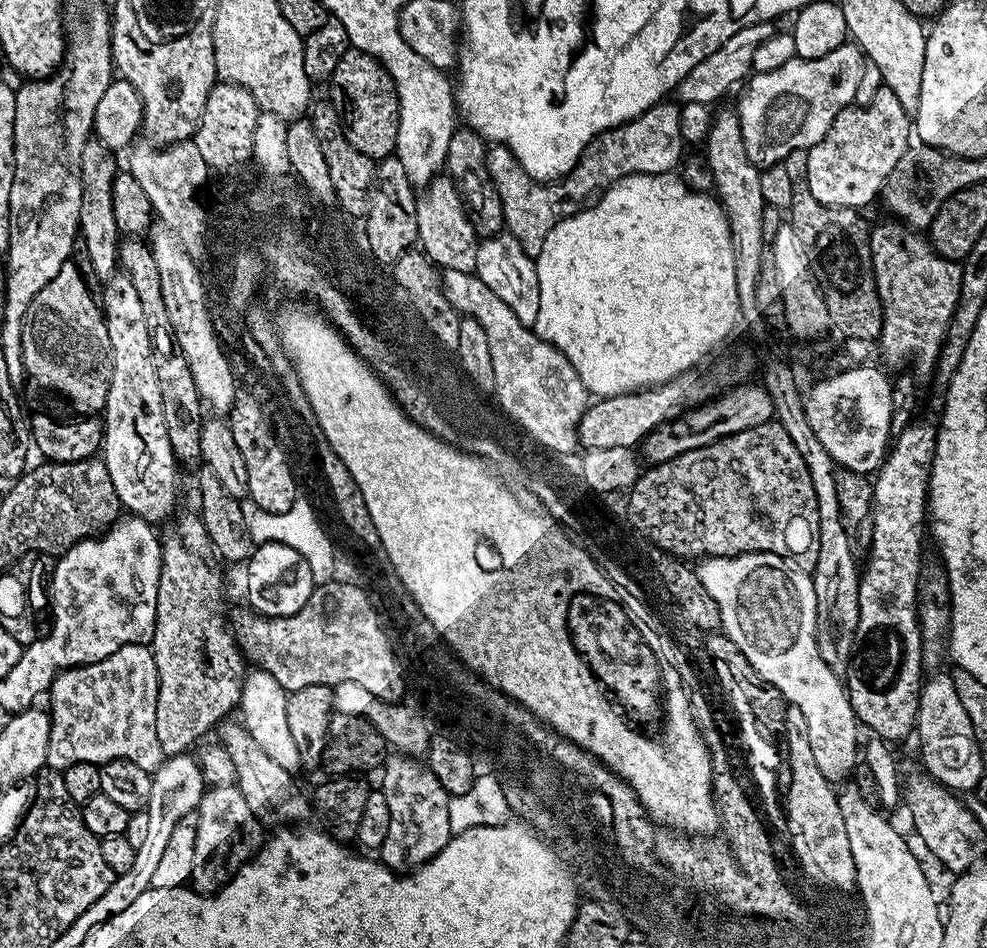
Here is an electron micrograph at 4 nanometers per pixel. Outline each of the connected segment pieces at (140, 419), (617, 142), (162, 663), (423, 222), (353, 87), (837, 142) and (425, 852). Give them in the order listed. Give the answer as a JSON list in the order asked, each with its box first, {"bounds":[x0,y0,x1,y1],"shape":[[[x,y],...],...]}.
[{"bounds":[102,270,178,526],"shape":[[[123,270],[117,271],[103,287],[102,311],[108,323],[112,347],[112,381],[108,401],[102,412],[102,459],[110,474],[110,482],[114,482],[114,490],[121,505],[131,515],[140,516],[156,526],[159,520],[167,521],[177,511],[178,461],[166,434],[166,418],[162,418],[158,377],[154,362],[151,361],[150,335],[146,330],[141,299],[134,290],[131,278]]]},{"bounds":[486,102,684,258],"shape":[[[661,102],[654,105],[648,112],[643,112],[638,118],[634,118],[628,124],[619,124],[617,128],[606,130],[600,136],[596,136],[588,144],[588,151],[580,157],[578,163],[559,180],[545,182],[535,180],[514,158],[514,154],[504,144],[492,144],[486,154],[486,170],[498,190],[498,198],[502,198],[502,210],[507,231],[526,250],[526,254],[533,258],[540,255],[542,242],[546,242],[546,234],[558,226],[566,218],[578,214],[582,209],[596,203],[603,196],[604,191],[614,186],[622,178],[637,176],[638,174],[662,174],[672,172],[675,164],[679,162],[680,155],[684,152],[684,128],[680,125],[681,109],[675,103]]]},{"bounds":[150,511,246,757],"shape":[[[195,511],[179,516],[171,521],[172,529],[162,536],[156,625],[150,641],[154,666],[158,666],[158,706],[154,714],[154,726],[158,730],[158,746],[162,746],[165,757],[187,753],[199,736],[206,735],[212,727],[213,731],[221,721],[231,717],[228,716],[231,712],[237,711],[241,681],[246,673],[245,657],[226,623],[226,616],[220,613],[224,580],[219,570],[204,557],[204,552],[213,551],[206,526]]]},{"bounds":[416,174,478,273],"shape":[[[441,174],[428,185],[422,199],[417,203],[416,221],[419,247],[433,264],[475,273],[478,237],[451,176]]]},{"bounds":[326,47,398,162],"shape":[[[349,47],[348,52],[338,58],[338,66],[334,66],[334,74],[327,81],[326,88],[327,99],[332,101],[334,110],[338,110],[350,146],[362,150],[362,154],[377,162],[395,153],[398,142],[398,94],[390,74],[373,56]]]},{"bounds":[807,87,914,210],"shape":[[[882,87],[870,102],[863,106],[846,106],[834,118],[830,130],[812,148],[807,149],[808,154],[808,189],[818,202],[826,206],[838,206],[839,208],[855,208],[864,210],[864,207],[872,199],[883,193],[885,184],[888,183],[894,166],[898,166],[898,158],[910,147],[910,141],[914,136],[914,124],[910,114],[898,102],[894,90]]]},{"bounds":[378,755,454,874],"shape":[[[389,755],[382,765],[383,772],[382,791],[386,805],[389,807],[390,822],[385,841],[378,849],[378,859],[385,868],[391,868],[397,874],[408,874],[432,857],[437,856],[452,839],[454,833],[450,830],[450,806],[448,805],[450,797],[446,790],[442,790],[442,782],[438,782],[438,778],[434,778],[434,774],[428,769],[427,763],[411,756]]]}]

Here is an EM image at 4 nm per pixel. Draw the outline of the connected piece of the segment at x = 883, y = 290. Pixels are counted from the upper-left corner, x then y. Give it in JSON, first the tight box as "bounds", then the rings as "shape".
{"bounds":[870,224,962,373],"shape":[[[892,224],[875,225],[870,232],[872,273],[884,319],[878,337],[880,356],[888,364],[909,360],[918,371],[931,373],[954,318],[962,290],[962,267],[937,252],[919,231]]]}

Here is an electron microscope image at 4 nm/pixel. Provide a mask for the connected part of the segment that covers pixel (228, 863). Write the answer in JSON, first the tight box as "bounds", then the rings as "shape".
{"bounds":[190,786,262,894],"shape":[[[236,786],[209,787],[194,813],[194,823],[196,841],[190,887],[201,894],[215,894],[260,851],[262,825],[258,818],[254,818],[254,810],[250,810],[246,798],[242,798]]]}

